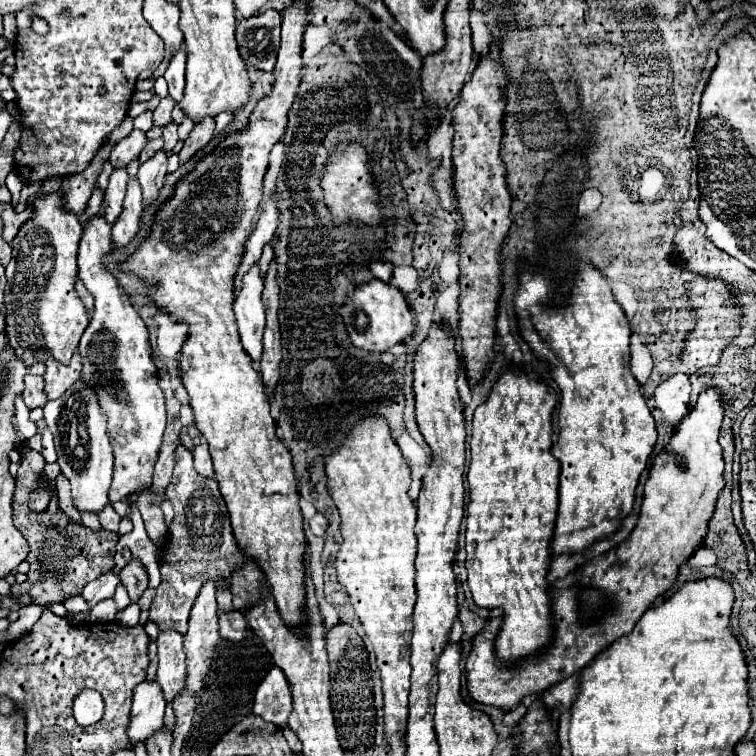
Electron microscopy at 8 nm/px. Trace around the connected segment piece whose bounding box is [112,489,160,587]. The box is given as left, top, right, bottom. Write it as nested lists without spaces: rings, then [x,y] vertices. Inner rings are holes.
[[[138,489],[136,493],[132,493],[132,495],[126,497],[126,501],[132,505],[130,519],[132,519],[132,523],[134,523],[134,529],[132,529],[128,535],[122,535],[120,537],[116,546],[114,556],[115,565],[112,571],[116,571],[116,575],[120,577],[120,569],[126,565],[126,561],[124,561],[124,557],[122,556],[122,550],[126,547],[132,551],[132,557],[136,557],[136,559],[144,565],[144,569],[146,569],[146,573],[148,573],[148,577],[150,577],[150,587],[158,587],[158,585],[160,585],[158,547],[148,539],[148,535],[146,535],[146,531],[144,531],[144,521],[142,521],[142,517],[140,517],[138,507],[136,507],[136,499],[138,499],[140,493],[142,493],[142,489]]]

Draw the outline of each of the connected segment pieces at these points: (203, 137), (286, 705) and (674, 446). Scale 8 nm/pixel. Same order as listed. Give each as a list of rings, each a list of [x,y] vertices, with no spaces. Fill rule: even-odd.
[[[206,117],[202,123],[194,125],[190,137],[186,139],[186,143],[184,143],[184,147],[182,147],[180,155],[178,155],[180,157],[180,165],[186,163],[188,159],[192,159],[200,149],[204,149],[210,143],[212,133],[214,133],[214,119],[210,119],[210,117]]]
[[[274,667],[258,685],[258,691],[254,695],[254,713],[268,715],[268,721],[274,725],[286,725],[290,711],[292,711],[290,683],[286,681],[284,673],[278,667]]]
[[[706,389],[700,393],[694,409],[680,421],[664,451],[656,455],[644,487],[638,523],[630,537],[618,547],[618,551],[614,551],[614,555],[608,553],[594,557],[584,567],[578,567],[566,579],[558,579],[550,587],[556,633],[552,645],[540,657],[522,661],[512,669],[504,669],[498,663],[494,655],[494,639],[502,625],[502,617],[490,619],[486,627],[472,637],[472,649],[466,657],[466,687],[468,695],[476,703],[500,709],[516,707],[524,697],[540,695],[548,687],[578,675],[602,649],[606,649],[618,637],[630,633],[642,613],[656,601],[656,597],[674,585],[678,567],[690,559],[698,543],[702,543],[706,537],[718,493],[724,489],[724,459],[722,447],[718,443],[724,403],[726,401],[716,389]],[[586,585],[608,593],[608,597],[614,601],[612,609],[608,607],[592,623],[582,621],[576,605],[578,591]]]

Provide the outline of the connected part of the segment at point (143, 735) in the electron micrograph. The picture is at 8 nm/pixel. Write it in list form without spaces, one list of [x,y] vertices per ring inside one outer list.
[[[140,683],[134,689],[132,697],[132,711],[128,723],[128,749],[136,749],[138,743],[146,743],[160,725],[164,725],[164,697],[160,693],[160,685],[154,683]]]

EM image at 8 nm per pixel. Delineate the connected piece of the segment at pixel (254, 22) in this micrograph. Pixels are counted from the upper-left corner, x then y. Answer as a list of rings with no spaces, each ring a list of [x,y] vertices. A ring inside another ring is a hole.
[[[274,9],[238,21],[236,41],[240,55],[248,65],[260,71],[274,69],[280,47],[280,21],[282,15]]]

